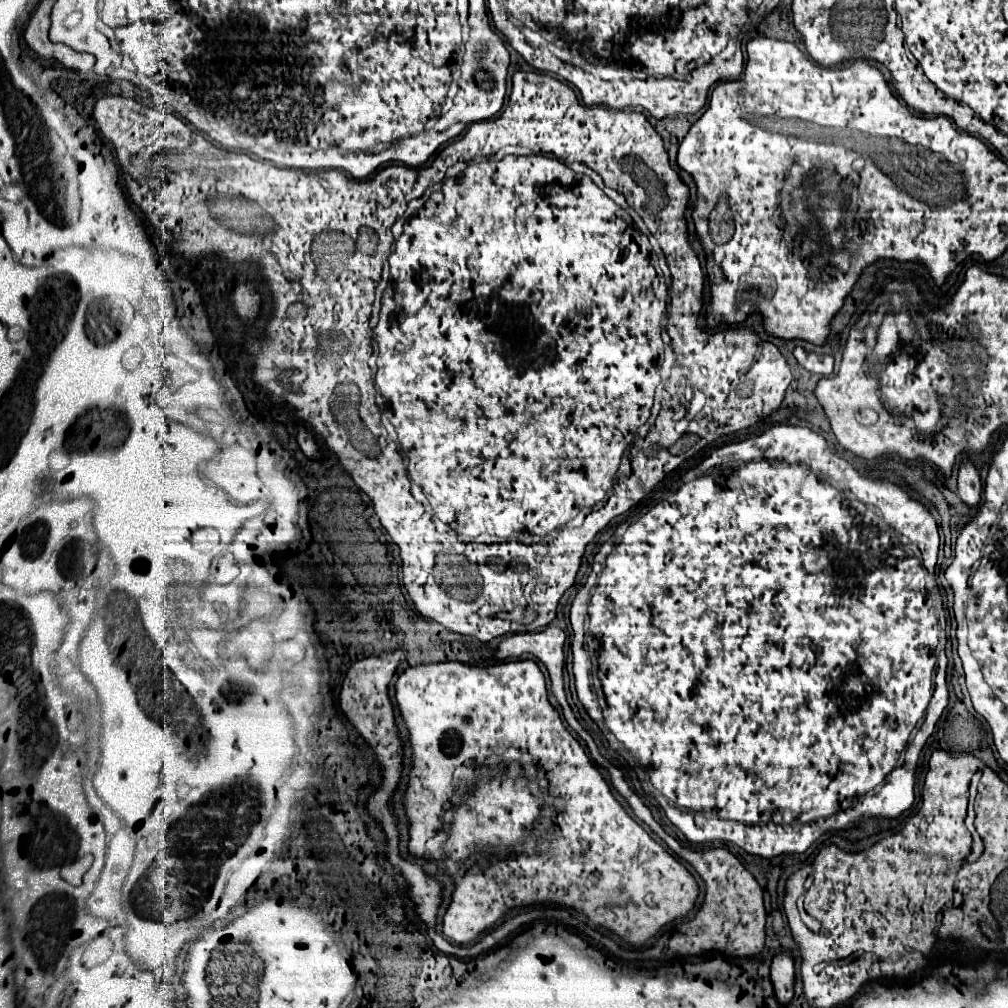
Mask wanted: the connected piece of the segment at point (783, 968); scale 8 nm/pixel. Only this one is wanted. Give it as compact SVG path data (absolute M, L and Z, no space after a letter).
M778 954L770 966L770 980L774 986L776 1000L788 1004L794 996L794 960L790 954Z

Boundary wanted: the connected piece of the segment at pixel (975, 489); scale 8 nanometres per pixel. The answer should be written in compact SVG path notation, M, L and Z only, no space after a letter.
M964 460L958 470L958 494L960 494L962 502L968 504L970 508L976 508L980 502L982 480L980 480L976 466L968 460Z

